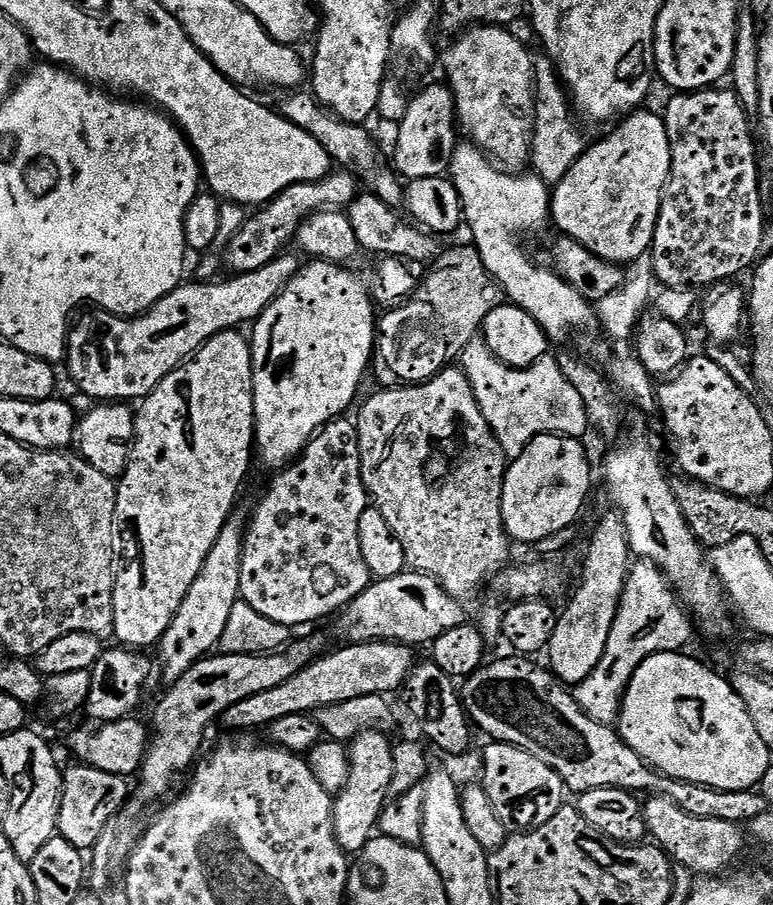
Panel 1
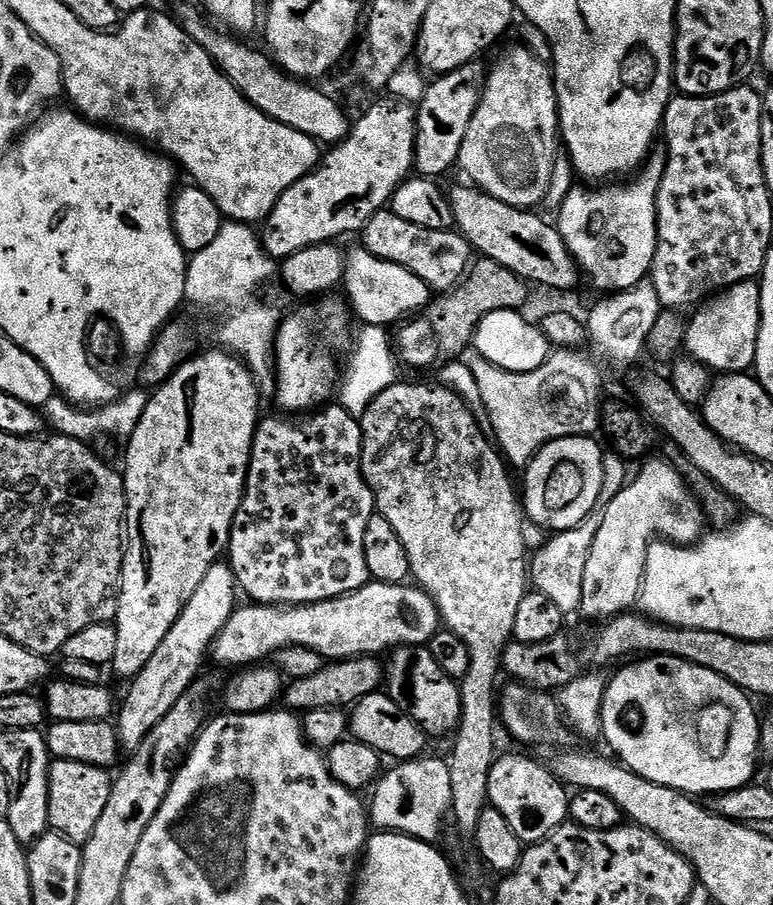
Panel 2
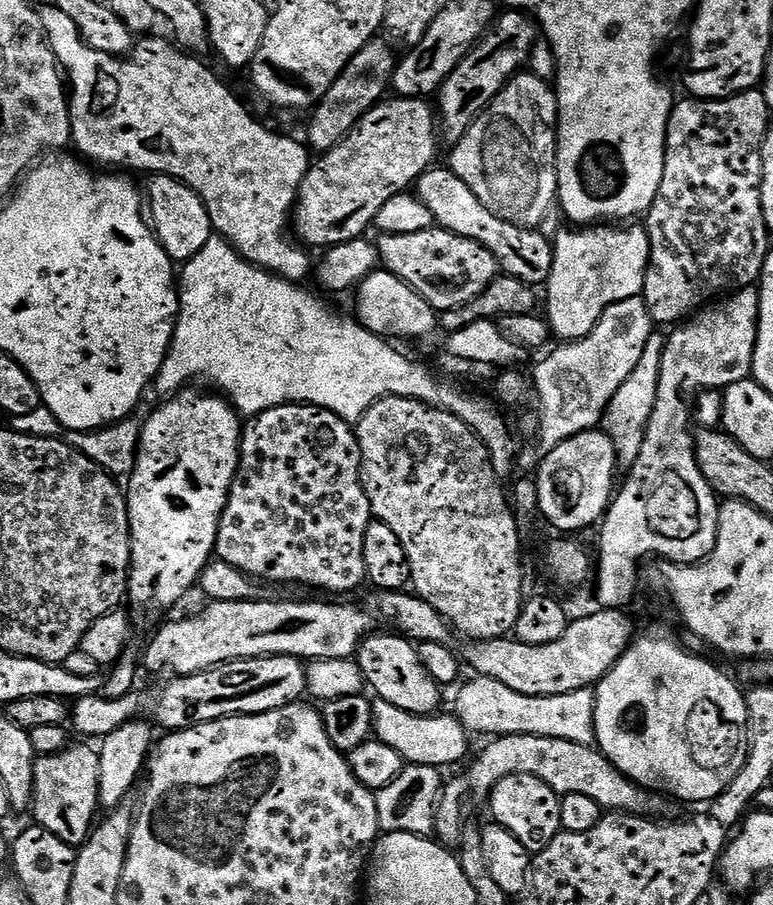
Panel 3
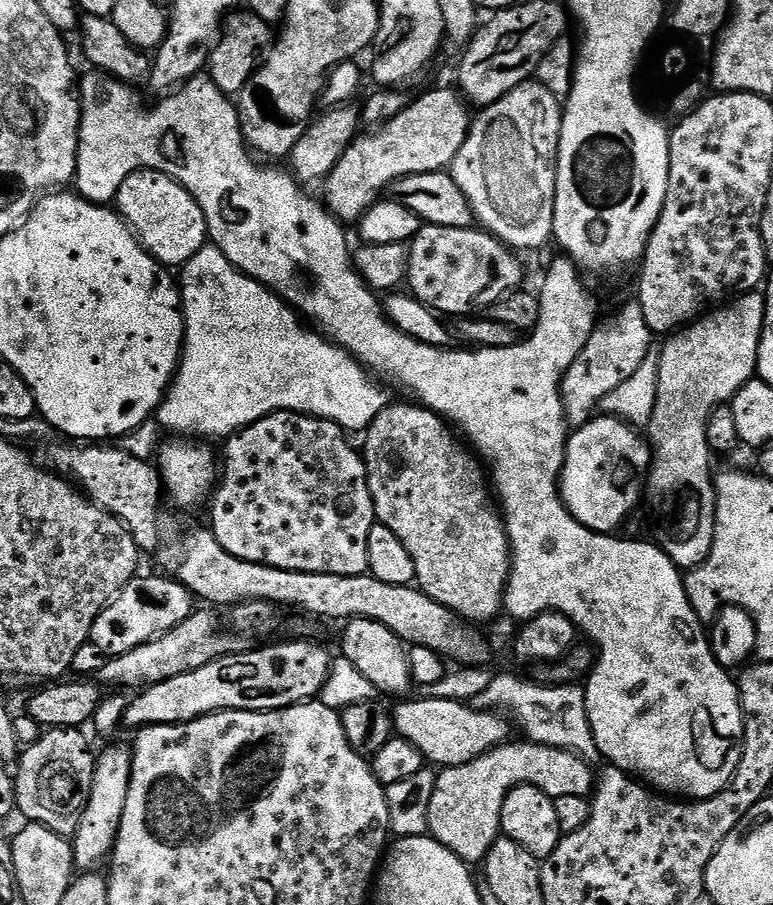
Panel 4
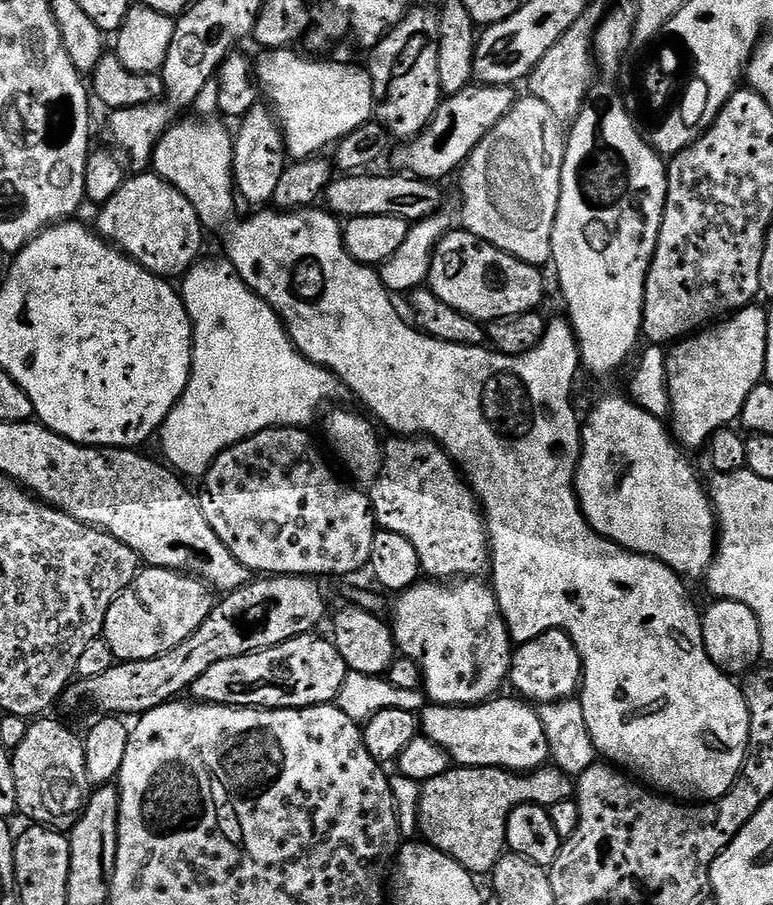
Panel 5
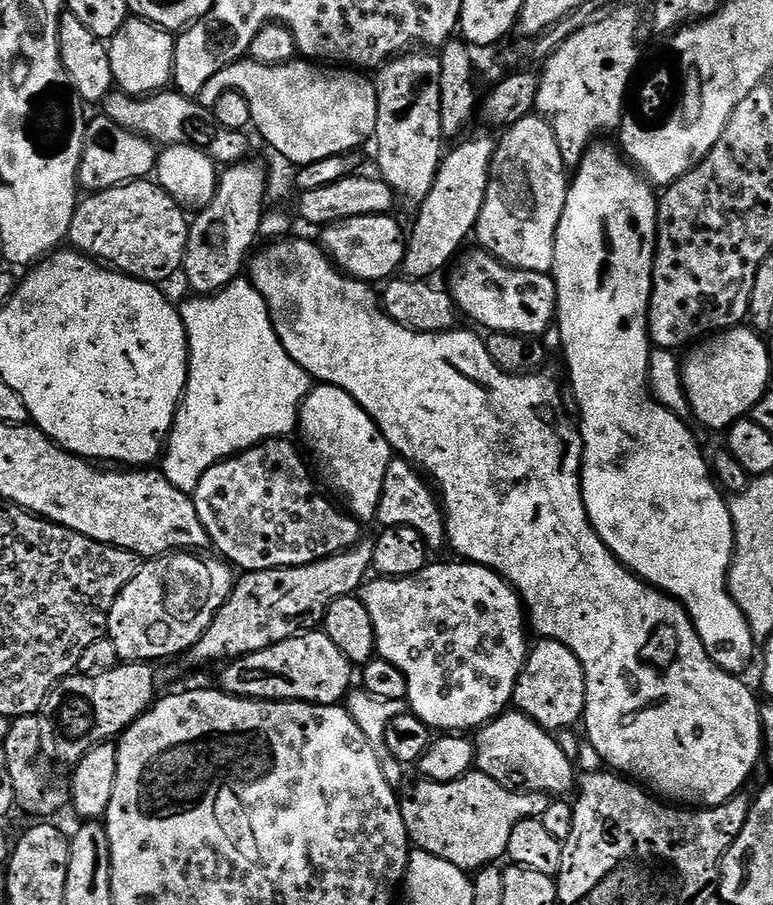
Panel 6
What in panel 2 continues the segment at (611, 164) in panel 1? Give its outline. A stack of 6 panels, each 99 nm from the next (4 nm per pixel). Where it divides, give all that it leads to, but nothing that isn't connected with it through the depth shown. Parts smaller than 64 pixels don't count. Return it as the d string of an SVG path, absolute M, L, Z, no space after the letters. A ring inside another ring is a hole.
M653 151L627 182L612 182L607 186L576 186L570 194L566 194L566 202L562 202L554 223L560 229L581 273L600 294L636 288L645 283L651 273L654 254L658 251L656 195L662 182L665 159L663 151Z

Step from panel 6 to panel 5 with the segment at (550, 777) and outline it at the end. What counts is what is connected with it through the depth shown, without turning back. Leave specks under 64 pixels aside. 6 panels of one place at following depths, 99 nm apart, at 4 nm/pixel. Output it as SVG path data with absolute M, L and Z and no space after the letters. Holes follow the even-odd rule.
M497 695L483 704L459 704L446 706L445 704L429 703L419 713L420 731L430 742L442 746L446 754L452 759L453 765L462 768L504 768L507 772L534 772L549 763L552 751L546 738L546 730L540 721L540 713L531 703L517 698L515 695Z

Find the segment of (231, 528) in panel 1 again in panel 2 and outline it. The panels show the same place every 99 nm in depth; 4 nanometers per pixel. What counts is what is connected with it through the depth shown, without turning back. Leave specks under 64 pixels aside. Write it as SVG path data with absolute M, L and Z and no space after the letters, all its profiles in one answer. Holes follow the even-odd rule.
M217 562L210 566L210 570L206 570L202 577L198 590L194 590L194 598L186 602L182 614L178 614L174 626L170 626L170 634L162 638L162 646L154 650L150 662L146 662L139 674L132 677L127 685L128 693L124 700L122 696L119 701L114 723L116 732L120 735L121 749L134 750L143 742L146 734L150 734L150 730L154 730L154 726L158 726L158 722L162 722L162 718L170 714L172 707L182 697L189 695L192 685L201 675L200 667L204 664L204 656L206 660L222 626L230 622L232 613L238 607L236 596L238 597L238 585L227 563Z

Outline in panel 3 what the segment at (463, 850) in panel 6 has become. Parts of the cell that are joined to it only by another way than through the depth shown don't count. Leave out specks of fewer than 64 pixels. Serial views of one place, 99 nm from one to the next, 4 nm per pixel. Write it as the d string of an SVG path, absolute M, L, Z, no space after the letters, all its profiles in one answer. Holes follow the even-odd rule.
M534 734L498 736L489 739L485 744L488 745L481 750L480 757L473 762L472 769L468 772L468 784L464 780L452 780L443 785L440 802L436 806L434 836L445 846L459 845L460 835L464 833L468 788L487 797L492 787L502 782L502 778L510 778L510 774L530 774L534 778L542 778L542 782L546 782L546 786L550 786L550 790L554 790L560 797L586 794L586 798L594 798L601 810L609 813L631 812L634 816L651 817L653 814L660 814L666 803L663 795L641 788L630 777L619 772L595 746L582 746L578 742L566 742L562 738L546 738Z

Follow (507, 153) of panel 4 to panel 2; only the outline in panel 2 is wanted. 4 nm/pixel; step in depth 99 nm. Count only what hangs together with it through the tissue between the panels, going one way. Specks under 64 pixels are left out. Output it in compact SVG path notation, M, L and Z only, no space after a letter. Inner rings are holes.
M515 46L516 48L508 48L496 60L496 65L486 72L484 87L480 94L480 101L474 110L474 118L470 122L470 126L466 130L466 138L462 138L462 150L458 161L459 167L464 167L464 172L469 176L471 183L480 191L490 194L494 198L498 198L498 202L506 202L506 206L514 206L515 208L523 208L525 210L535 209L537 206L543 205L546 198L546 190L550 186L550 174L553 166L557 162L558 153L558 129L560 127L560 114L556 107L556 86L552 79L549 65L543 64L538 58L534 58L534 54L530 54L530 50L526 50L523 46Z

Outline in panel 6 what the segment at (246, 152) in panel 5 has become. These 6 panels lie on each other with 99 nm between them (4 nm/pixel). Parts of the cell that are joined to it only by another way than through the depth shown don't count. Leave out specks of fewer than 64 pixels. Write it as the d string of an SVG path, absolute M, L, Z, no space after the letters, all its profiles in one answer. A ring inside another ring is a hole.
M248 163L229 165L219 173L216 194L210 206L199 209L197 216L200 217L191 221L182 276L188 279L193 293L211 296L233 284L243 273L240 271L243 268L245 271L257 247L259 224L266 211L264 199L268 196L268 172L260 164Z

